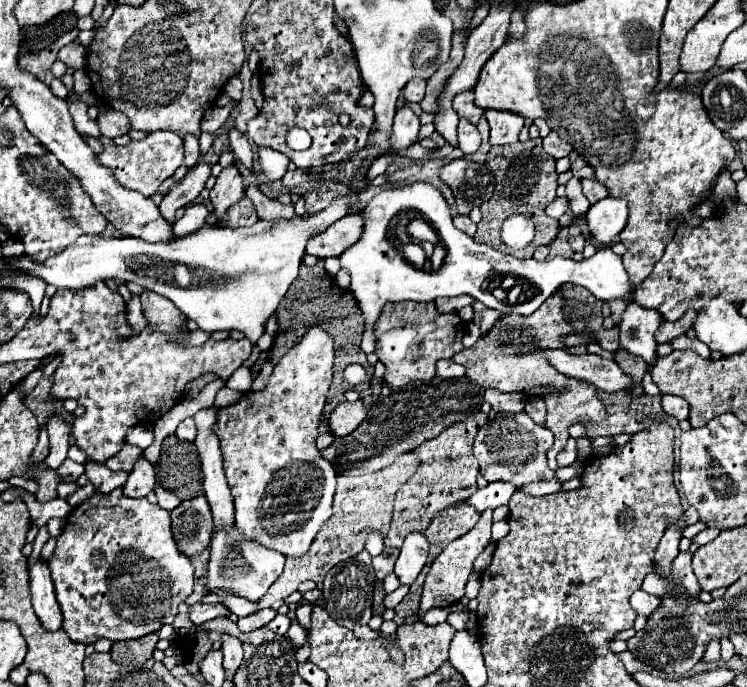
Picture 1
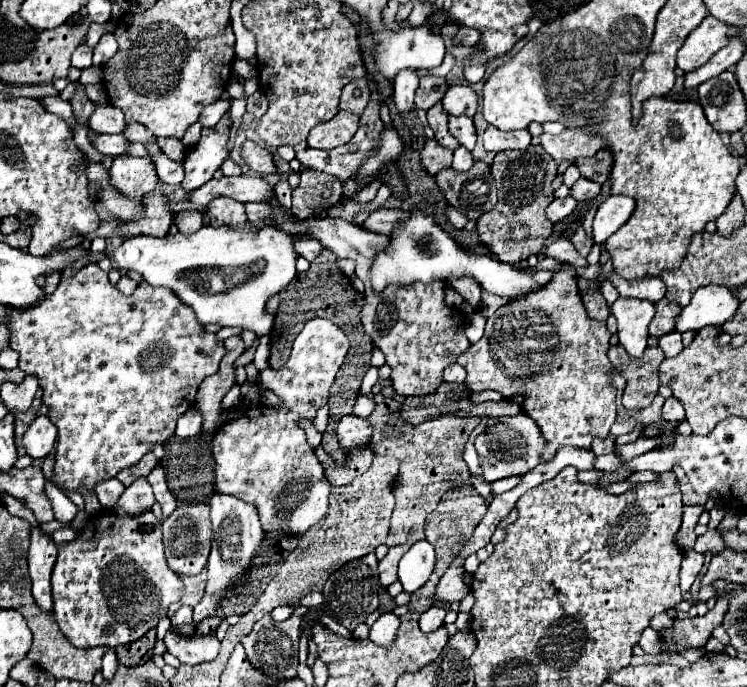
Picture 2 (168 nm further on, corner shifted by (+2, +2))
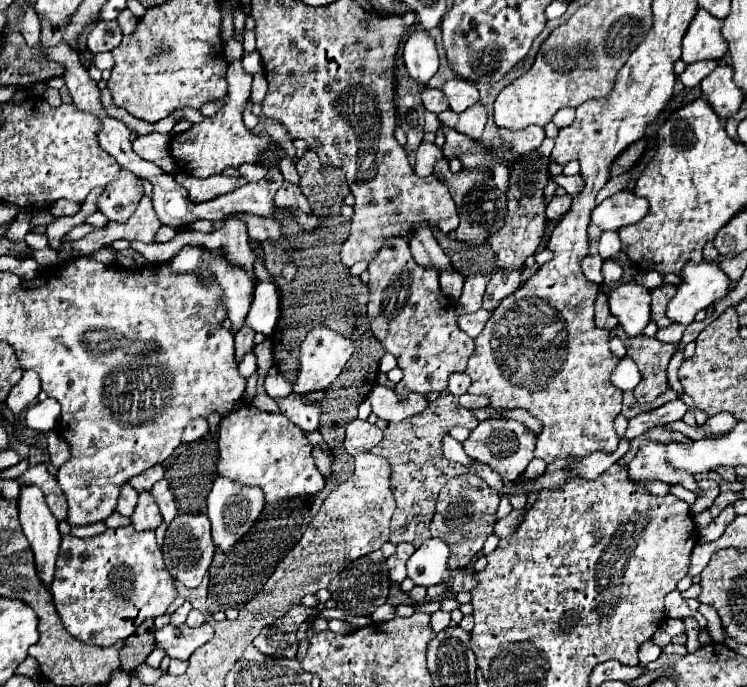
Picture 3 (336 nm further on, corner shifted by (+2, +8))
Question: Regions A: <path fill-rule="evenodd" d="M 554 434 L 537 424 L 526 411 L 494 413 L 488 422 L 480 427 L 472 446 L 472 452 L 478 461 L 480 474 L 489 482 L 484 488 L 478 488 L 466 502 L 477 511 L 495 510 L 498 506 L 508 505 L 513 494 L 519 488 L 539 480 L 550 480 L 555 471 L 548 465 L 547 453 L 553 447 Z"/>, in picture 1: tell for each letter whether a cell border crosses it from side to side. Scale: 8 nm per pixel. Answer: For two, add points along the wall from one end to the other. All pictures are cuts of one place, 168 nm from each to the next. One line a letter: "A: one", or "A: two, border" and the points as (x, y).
A: two, border (489, 483), (507, 482), (517, 489)

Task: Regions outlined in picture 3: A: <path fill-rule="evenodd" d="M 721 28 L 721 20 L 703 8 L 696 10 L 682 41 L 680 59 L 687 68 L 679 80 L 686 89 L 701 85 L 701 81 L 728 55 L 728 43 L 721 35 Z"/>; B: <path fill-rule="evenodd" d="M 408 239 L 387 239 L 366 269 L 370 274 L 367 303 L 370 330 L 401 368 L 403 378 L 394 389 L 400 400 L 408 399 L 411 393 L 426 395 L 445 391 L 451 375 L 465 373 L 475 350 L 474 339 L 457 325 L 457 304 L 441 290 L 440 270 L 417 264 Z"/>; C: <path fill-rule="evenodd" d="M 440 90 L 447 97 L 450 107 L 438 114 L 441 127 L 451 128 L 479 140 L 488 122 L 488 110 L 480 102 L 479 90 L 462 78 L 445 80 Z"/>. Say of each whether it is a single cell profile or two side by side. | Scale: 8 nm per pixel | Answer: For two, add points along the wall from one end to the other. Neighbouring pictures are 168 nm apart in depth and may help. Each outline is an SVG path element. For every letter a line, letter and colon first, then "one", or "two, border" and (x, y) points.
A: two, border (719, 61), (700, 59), (687, 65)
B: one
C: two, border (479, 101), (463, 111), (457, 112), (449, 109)

